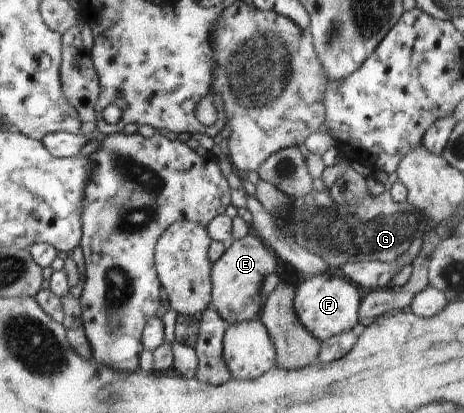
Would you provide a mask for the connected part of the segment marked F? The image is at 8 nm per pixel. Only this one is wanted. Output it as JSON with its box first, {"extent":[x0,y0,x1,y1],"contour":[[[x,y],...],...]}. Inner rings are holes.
{"extent":[294,271,360,341],"contour":[[[328,271],[315,274],[297,287],[294,309],[302,325],[316,339],[324,341],[333,335],[352,330],[359,321],[360,295],[344,275]]]}

